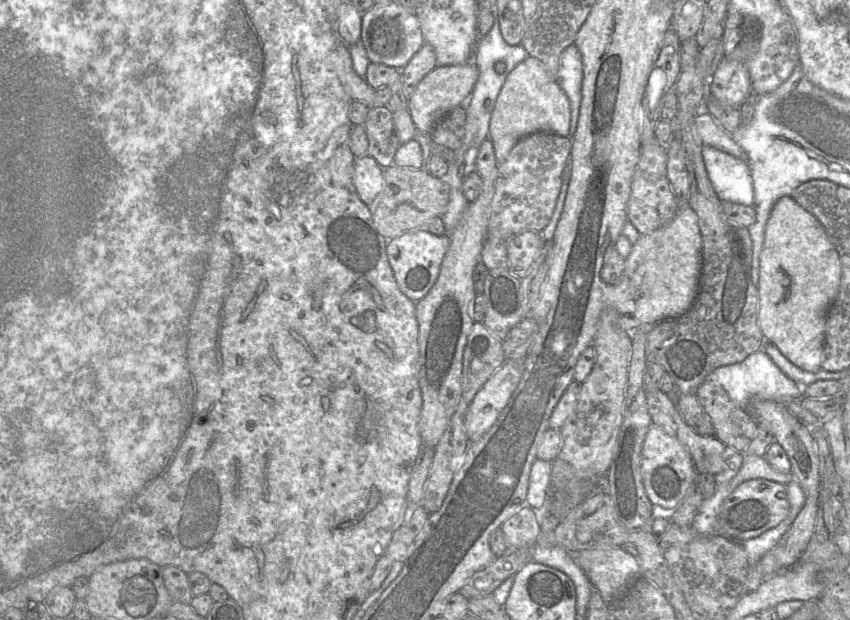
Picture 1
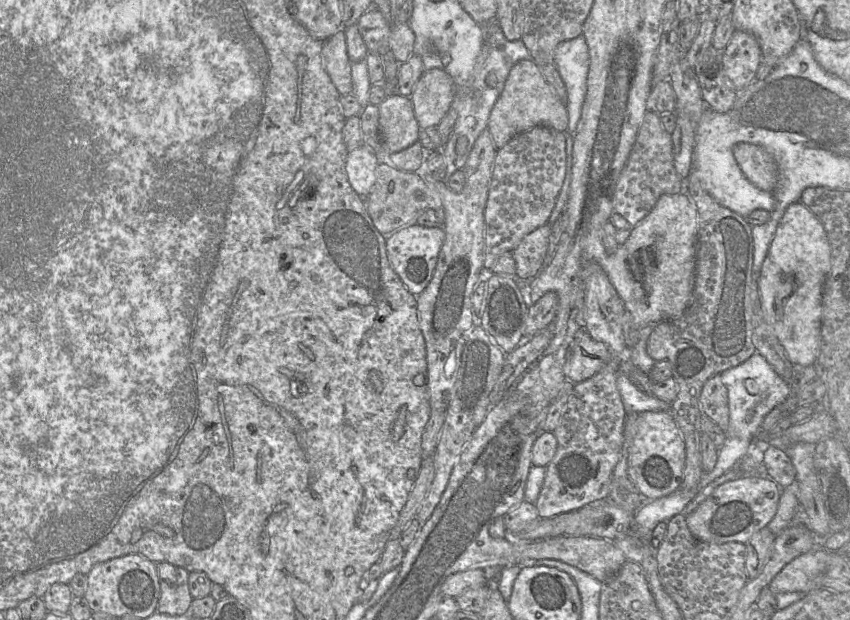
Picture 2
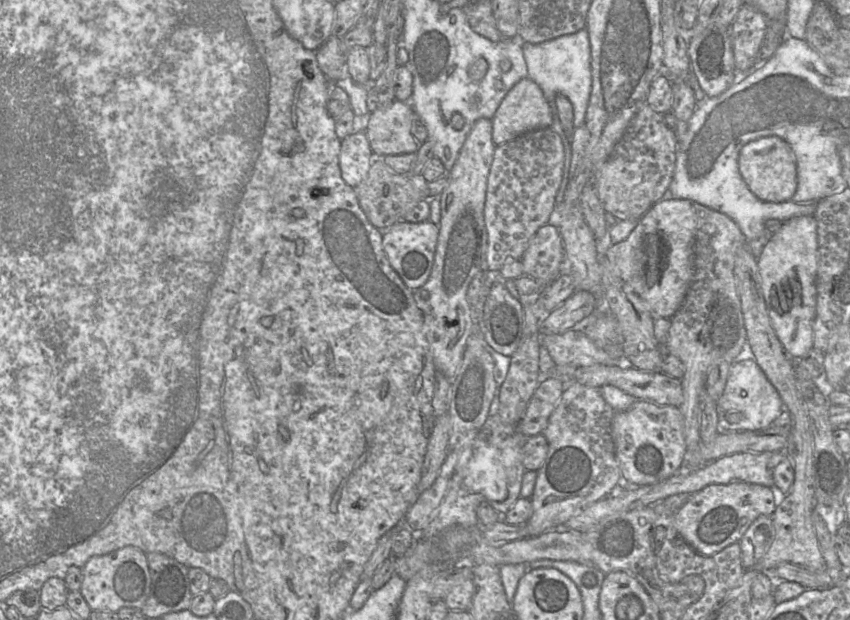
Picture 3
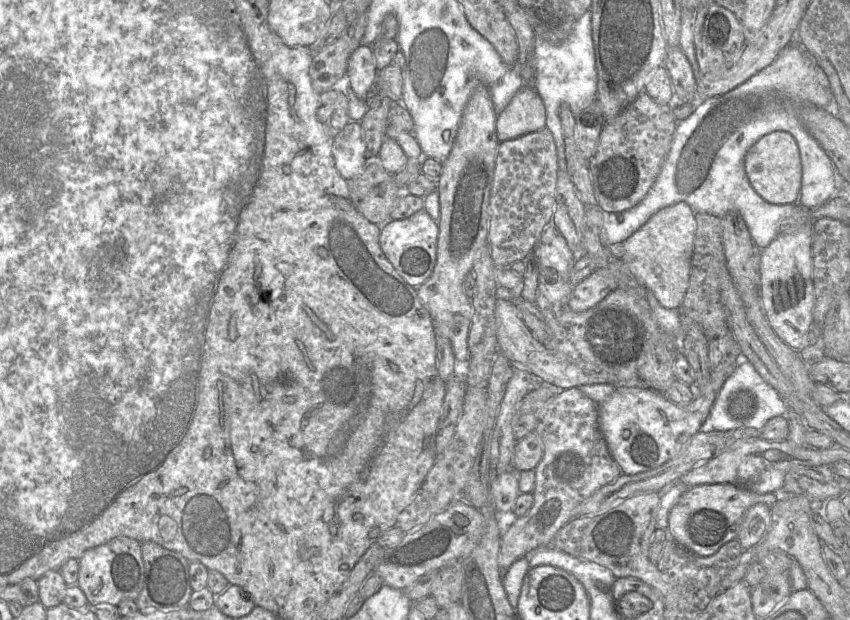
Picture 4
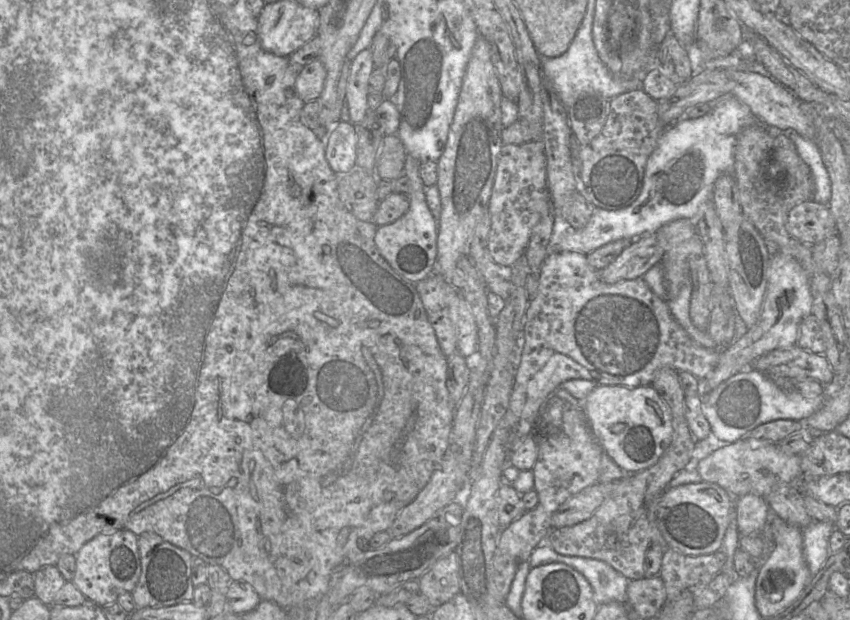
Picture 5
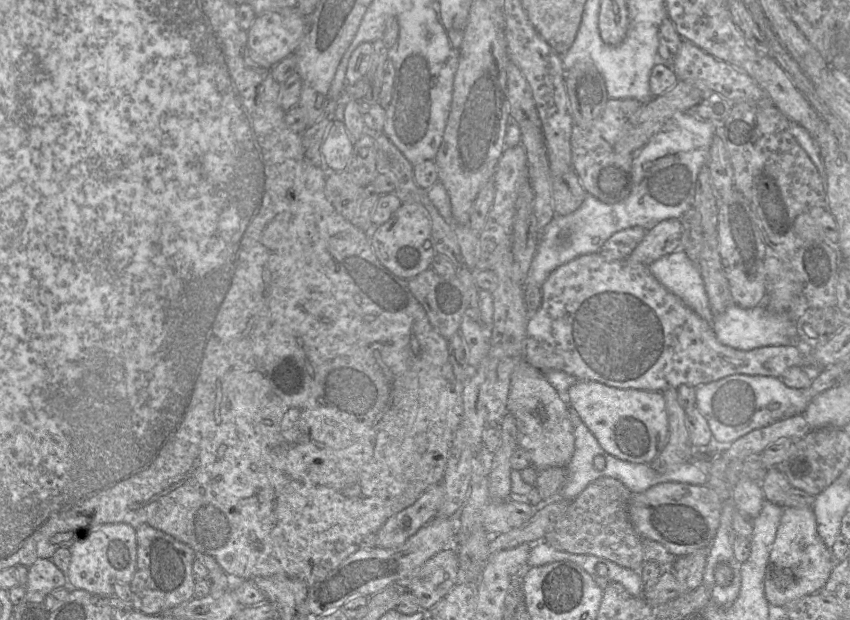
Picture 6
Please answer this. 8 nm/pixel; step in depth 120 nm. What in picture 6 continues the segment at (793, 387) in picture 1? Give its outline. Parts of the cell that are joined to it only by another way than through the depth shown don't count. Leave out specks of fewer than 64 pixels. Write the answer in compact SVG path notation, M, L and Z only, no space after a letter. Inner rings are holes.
M735 374L696 386L696 406L707 420L712 436L732 443L749 432L778 420L800 415L814 397L808 388L791 388L779 377Z

